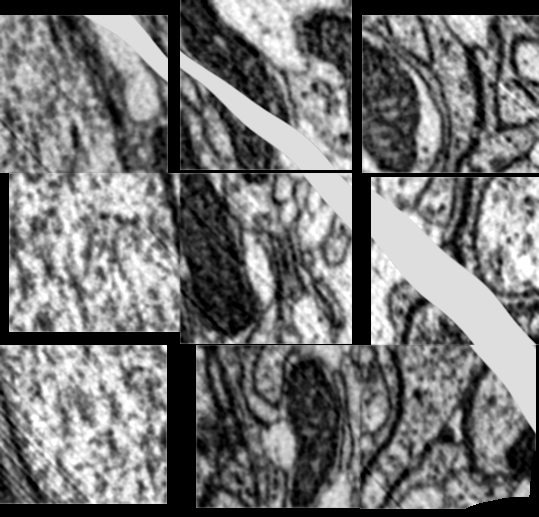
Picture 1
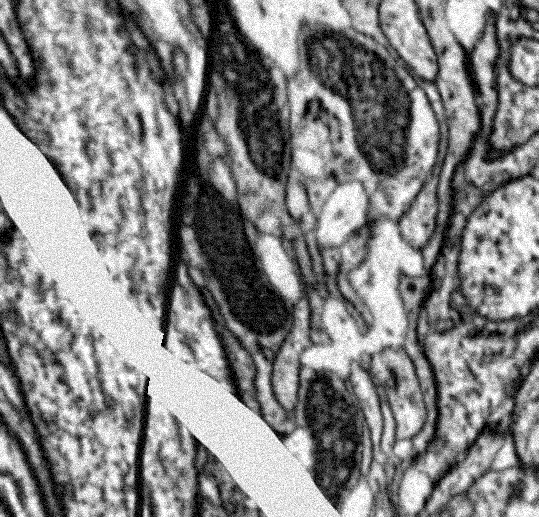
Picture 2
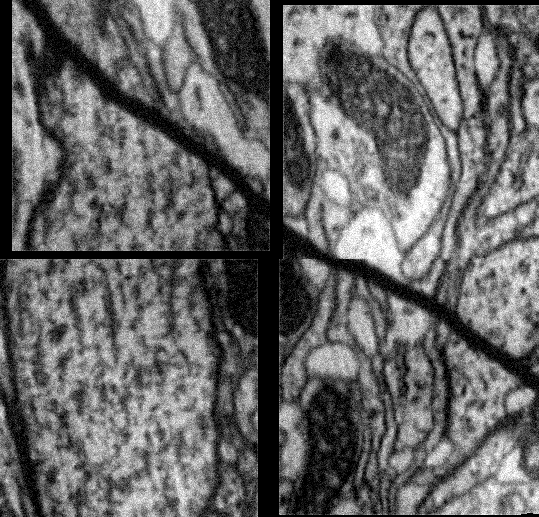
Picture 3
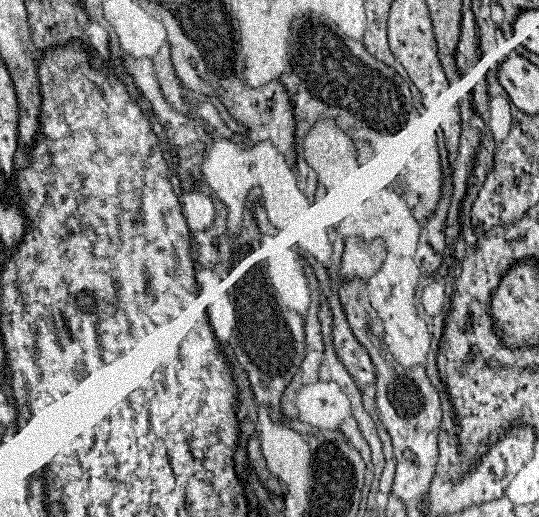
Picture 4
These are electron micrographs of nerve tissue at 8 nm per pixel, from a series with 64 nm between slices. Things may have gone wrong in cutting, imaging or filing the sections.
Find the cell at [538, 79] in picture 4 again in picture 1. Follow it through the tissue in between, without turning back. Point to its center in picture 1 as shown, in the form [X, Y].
[537, 62]

